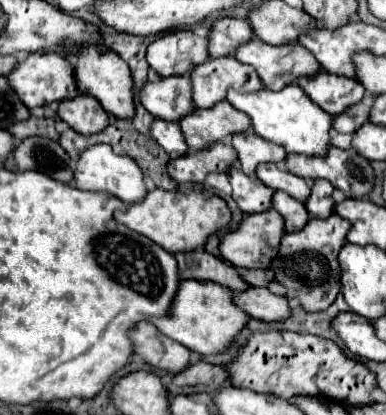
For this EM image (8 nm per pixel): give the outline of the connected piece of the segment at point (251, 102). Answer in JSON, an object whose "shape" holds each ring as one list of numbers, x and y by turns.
{"shape":[[287,85,281,91,269,91,261,89,257,93,237,93,229,91,227,101,237,107,239,111,247,113,249,119,253,121,253,131,261,135,263,139,281,145,289,155,291,153,303,153,303,155,317,155,325,157,329,147,331,147,331,135,329,131,333,129,333,117,317,107,305,91,301,91,299,85]]}

